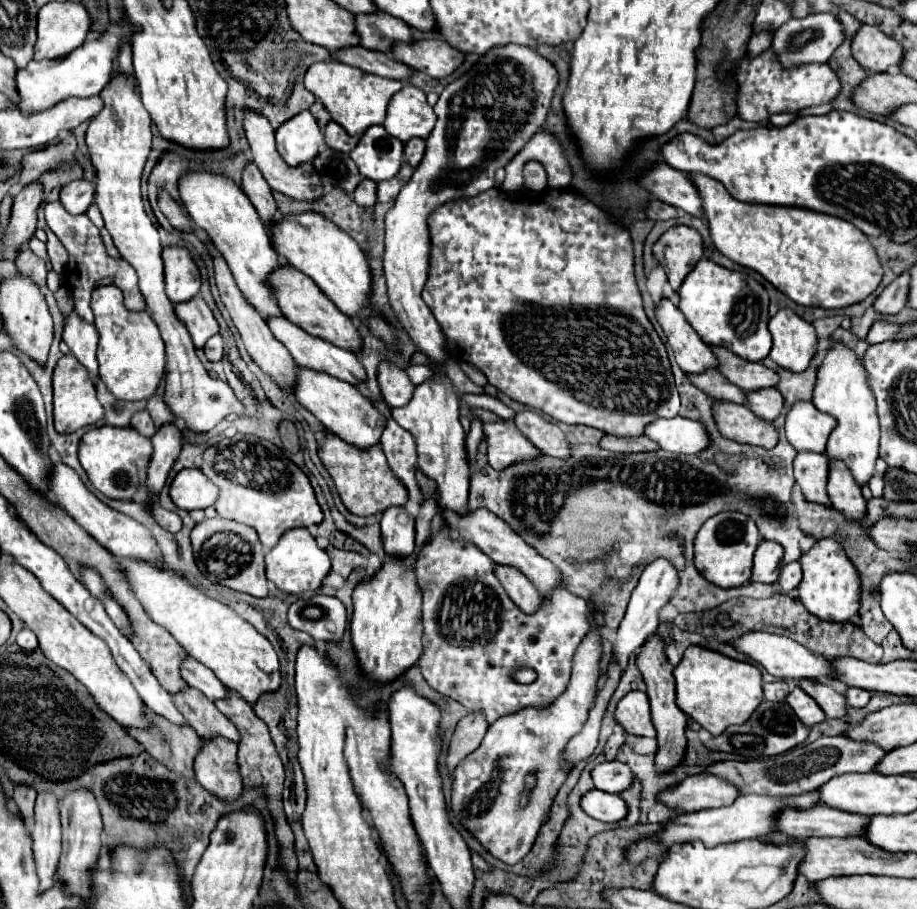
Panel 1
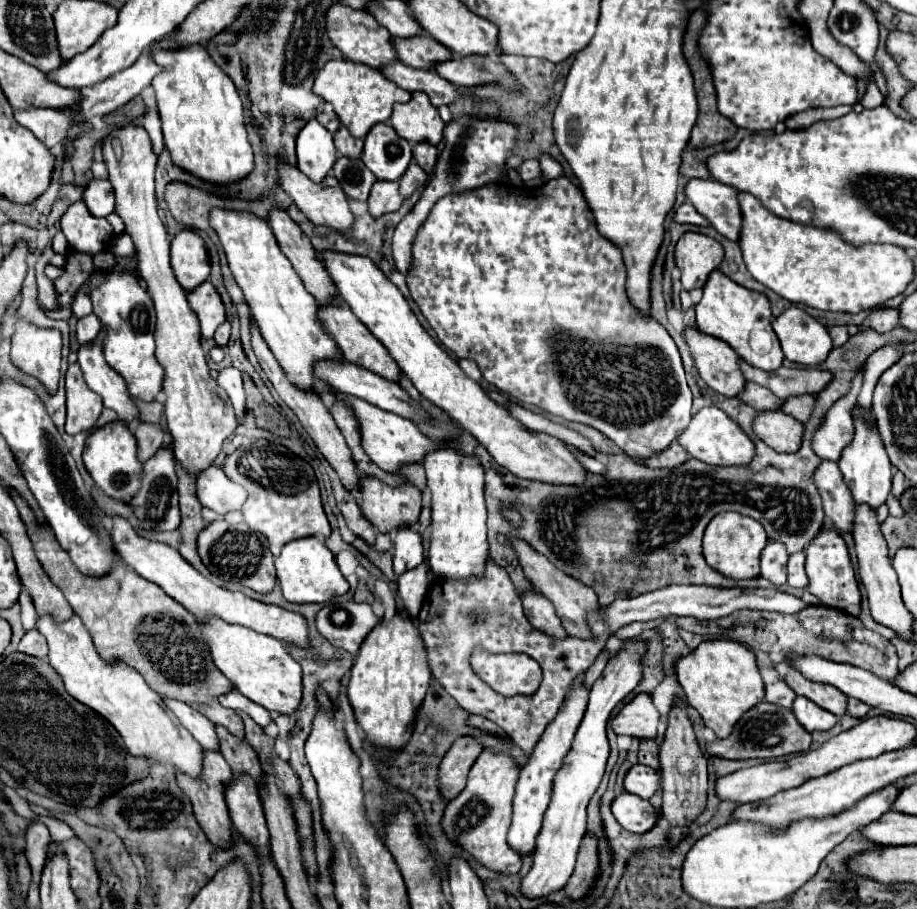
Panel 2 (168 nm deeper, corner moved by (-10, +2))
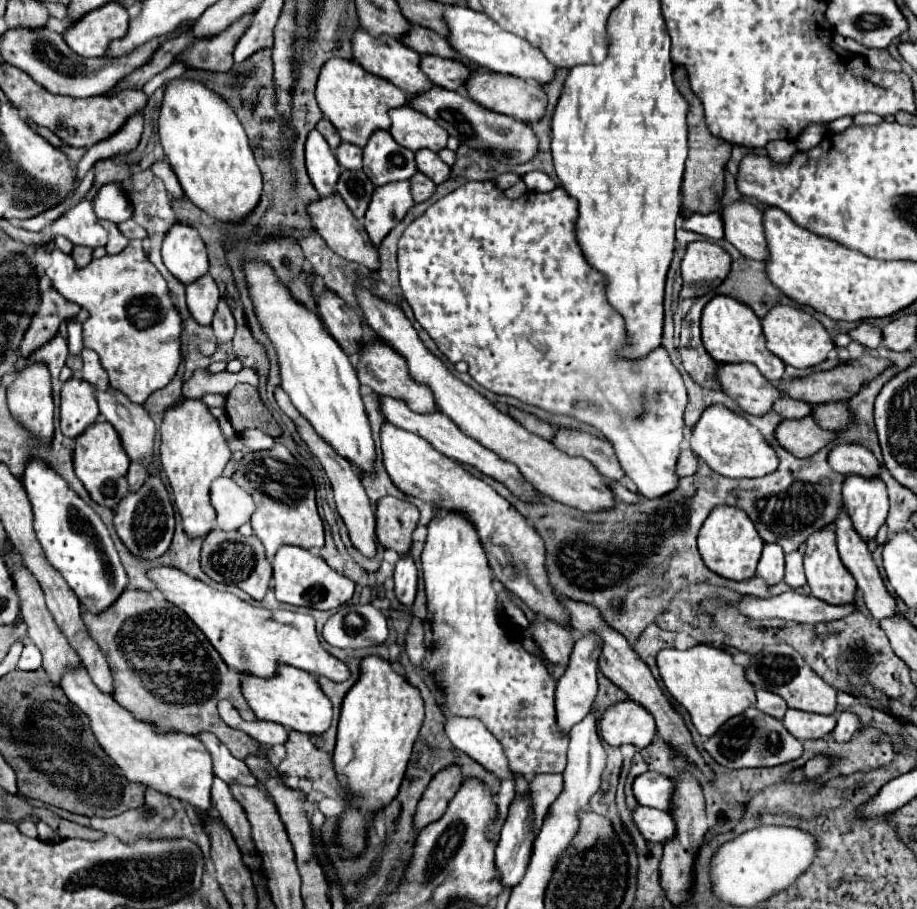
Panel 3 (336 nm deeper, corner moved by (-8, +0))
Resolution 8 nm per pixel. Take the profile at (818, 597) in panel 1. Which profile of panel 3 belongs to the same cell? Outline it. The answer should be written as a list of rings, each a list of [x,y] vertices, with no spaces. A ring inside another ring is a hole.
[[[829,528],[817,530],[815,534],[811,534],[805,542],[805,552],[803,552],[803,566],[805,566],[805,576],[807,576],[807,584],[811,588],[811,596],[833,604],[833,606],[841,606],[841,604],[851,604],[853,596],[855,596],[855,582],[853,582],[853,574],[849,574],[849,570],[845,570],[839,554],[837,554],[837,542],[835,542],[835,532]]]

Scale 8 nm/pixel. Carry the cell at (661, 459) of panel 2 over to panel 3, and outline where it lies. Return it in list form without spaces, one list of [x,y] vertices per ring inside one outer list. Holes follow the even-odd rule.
[[[683,450],[681,456],[679,456],[679,462],[677,462],[677,474],[683,478],[683,476],[691,476],[697,472],[697,456],[691,452],[691,450]]]

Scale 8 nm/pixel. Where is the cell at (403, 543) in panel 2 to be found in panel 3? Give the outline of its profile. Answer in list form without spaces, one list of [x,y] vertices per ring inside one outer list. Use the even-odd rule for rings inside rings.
[[[401,556],[395,566],[395,596],[403,606],[411,606],[417,592],[417,568],[411,556]]]

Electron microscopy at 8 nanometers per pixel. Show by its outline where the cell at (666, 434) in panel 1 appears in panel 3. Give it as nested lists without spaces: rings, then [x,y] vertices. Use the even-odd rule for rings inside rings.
[[[713,404],[703,412],[693,428],[689,446],[711,470],[727,478],[761,478],[775,472],[779,466],[775,448],[761,436],[761,432],[751,426],[745,416],[729,410],[723,404]]]

